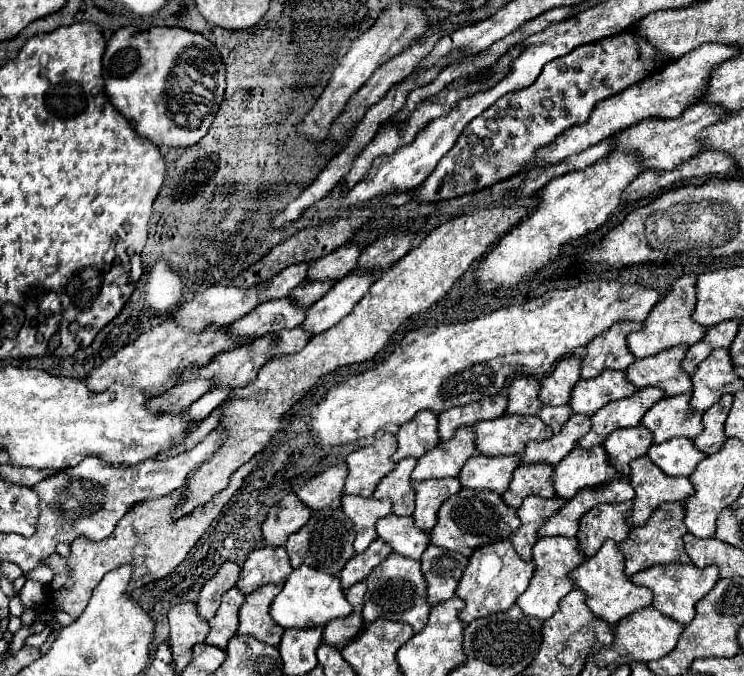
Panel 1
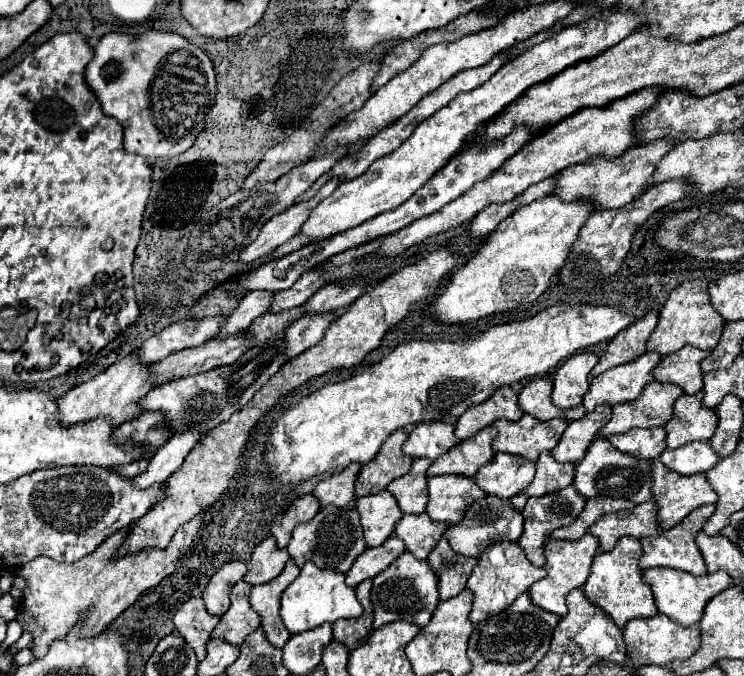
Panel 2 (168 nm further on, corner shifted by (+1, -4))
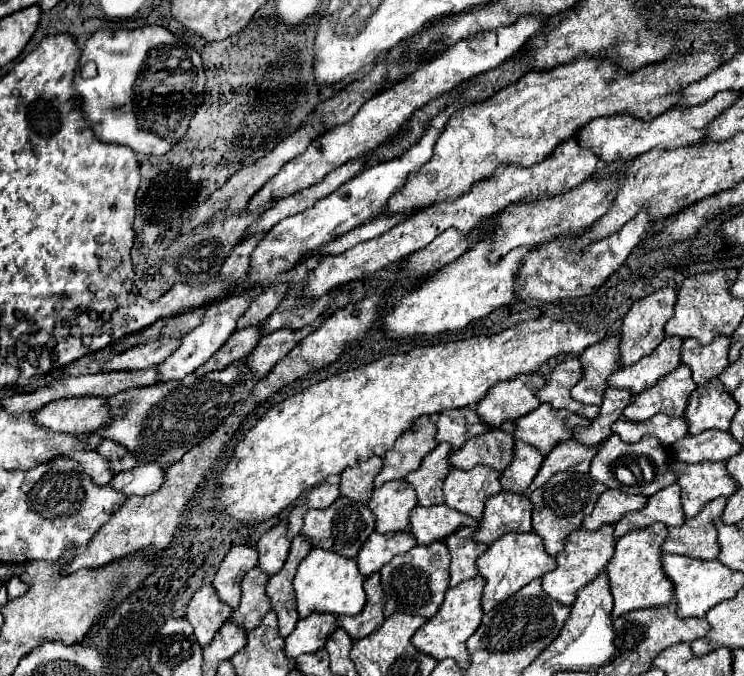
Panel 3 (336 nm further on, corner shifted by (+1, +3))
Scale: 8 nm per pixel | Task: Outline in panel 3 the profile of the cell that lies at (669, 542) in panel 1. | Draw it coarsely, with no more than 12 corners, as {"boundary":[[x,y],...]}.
{"boundary":[[725,497],[703,505],[681,527],[669,527],[663,553],[717,559],[713,519]]}

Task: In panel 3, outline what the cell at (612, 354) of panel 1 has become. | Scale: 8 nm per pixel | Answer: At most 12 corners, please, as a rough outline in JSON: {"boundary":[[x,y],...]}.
{"boundary":[[663,287],[631,305],[621,365],[651,355],[665,339],[677,291]]}

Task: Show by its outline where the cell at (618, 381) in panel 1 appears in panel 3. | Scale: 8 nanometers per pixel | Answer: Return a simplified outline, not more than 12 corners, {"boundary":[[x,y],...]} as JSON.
{"boundary":[[681,337],[665,341],[635,365],[609,377],[609,387],[641,393],[681,363]]}

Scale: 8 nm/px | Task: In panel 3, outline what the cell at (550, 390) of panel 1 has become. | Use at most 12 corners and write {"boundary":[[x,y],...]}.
{"boundary":[[619,337],[587,347],[583,379],[571,389],[581,403],[601,405],[607,377],[621,369]]}

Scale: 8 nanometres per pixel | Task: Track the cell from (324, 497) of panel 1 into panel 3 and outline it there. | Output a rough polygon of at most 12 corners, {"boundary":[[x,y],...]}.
{"boundary":[[383,459],[341,473],[341,495],[367,505]]}

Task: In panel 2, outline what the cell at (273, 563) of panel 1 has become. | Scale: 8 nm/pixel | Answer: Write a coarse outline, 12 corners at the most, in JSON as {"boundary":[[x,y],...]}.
{"boundary":[[273,536],[255,546],[243,580],[271,582],[283,572],[287,550]]}

